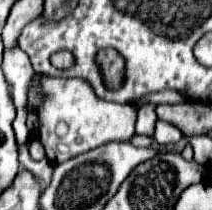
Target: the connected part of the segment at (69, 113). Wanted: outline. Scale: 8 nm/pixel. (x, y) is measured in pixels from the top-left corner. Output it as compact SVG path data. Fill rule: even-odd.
M35 74L31 86L37 86L43 100L37 108L39 140L51 162L65 162L77 154L103 146L107 142L127 142L135 134L137 108L131 104L115 104L99 100L99 96L79 78L51 78Z

